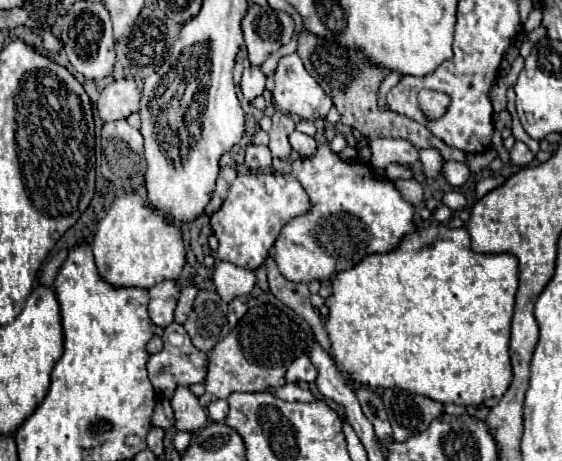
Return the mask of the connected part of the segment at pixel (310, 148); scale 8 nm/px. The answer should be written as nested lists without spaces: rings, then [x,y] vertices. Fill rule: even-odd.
[[[293,131],[289,135],[289,143],[303,159],[311,159],[315,155],[315,151],[317,151],[317,141],[313,137],[309,137],[309,135],[299,133],[299,131]]]

